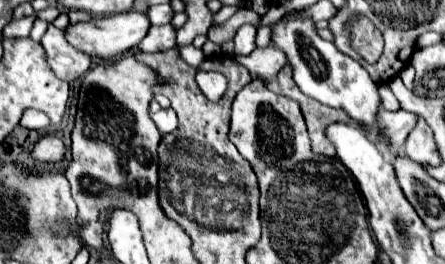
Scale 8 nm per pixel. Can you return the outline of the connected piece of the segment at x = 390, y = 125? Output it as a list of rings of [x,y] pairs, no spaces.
[[[405,110],[377,112],[377,130],[381,130],[383,142],[391,154],[397,154],[403,148],[405,138],[413,130],[413,120],[417,120],[417,116]]]

